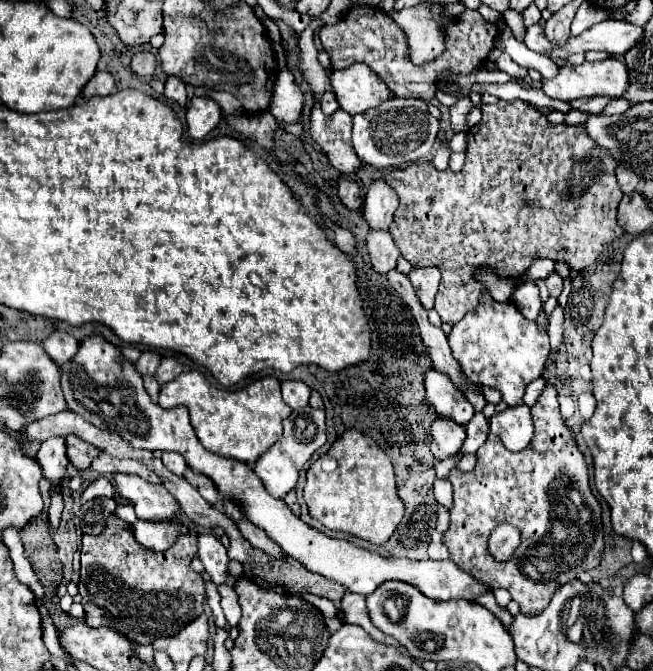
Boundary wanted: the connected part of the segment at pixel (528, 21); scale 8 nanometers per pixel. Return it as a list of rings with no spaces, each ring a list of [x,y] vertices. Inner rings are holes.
[[[528,5],[526,7],[526,11],[522,13],[522,17],[524,17],[524,27],[528,29],[530,25],[534,25],[534,23],[540,23],[540,9],[536,7],[536,5]]]

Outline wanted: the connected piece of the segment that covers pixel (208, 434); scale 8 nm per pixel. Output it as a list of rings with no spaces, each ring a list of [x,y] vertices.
[[[198,371],[182,373],[178,379],[166,383],[166,387],[160,389],[158,405],[164,409],[178,405],[188,407],[192,427],[200,437],[200,443],[218,455],[244,463],[254,463],[262,451],[282,437],[282,421],[292,413],[292,409],[282,401],[280,381],[276,377],[258,379],[256,383],[238,391],[226,391],[212,387]]]

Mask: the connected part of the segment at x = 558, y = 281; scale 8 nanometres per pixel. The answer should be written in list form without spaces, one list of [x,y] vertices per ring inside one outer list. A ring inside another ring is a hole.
[[[558,273],[548,275],[548,277],[546,277],[546,287],[548,287],[548,291],[550,291],[552,297],[558,297],[560,291],[562,291],[562,277],[560,277]]]

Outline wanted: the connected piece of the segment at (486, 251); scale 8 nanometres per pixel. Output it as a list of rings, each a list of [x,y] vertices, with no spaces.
[[[522,99],[480,107],[482,121],[466,133],[468,149],[462,171],[438,171],[432,163],[414,163],[384,177],[400,197],[400,205],[388,231],[402,257],[406,257],[412,267],[434,265],[442,271],[434,309],[442,321],[452,325],[472,311],[478,305],[480,291],[486,291],[486,287],[474,279],[474,269],[478,265],[490,265],[498,277],[506,279],[520,277],[530,263],[540,257],[564,261],[574,269],[584,269],[590,267],[614,239],[624,235],[616,223],[622,191],[614,175],[614,157],[598,147],[586,135],[582,125],[554,125],[540,109]]]

